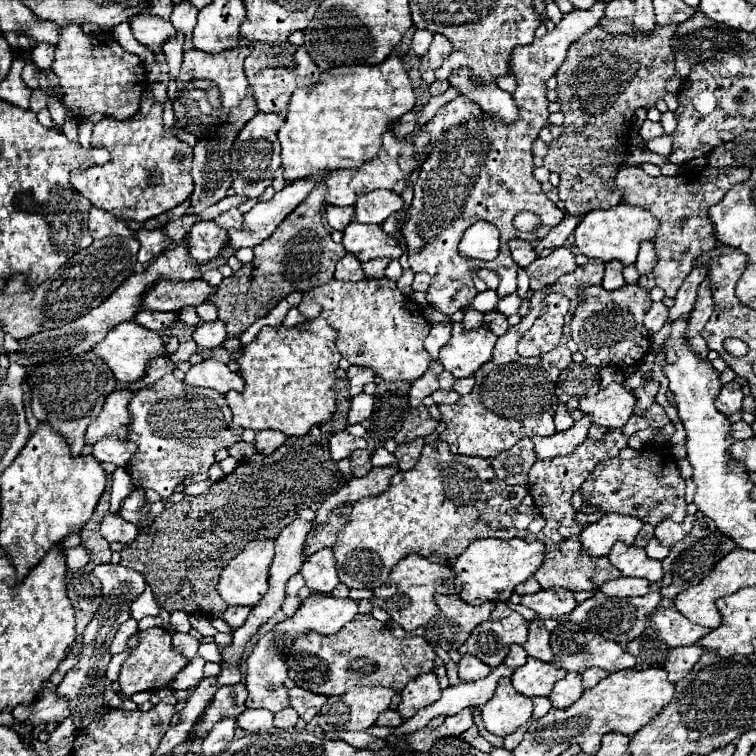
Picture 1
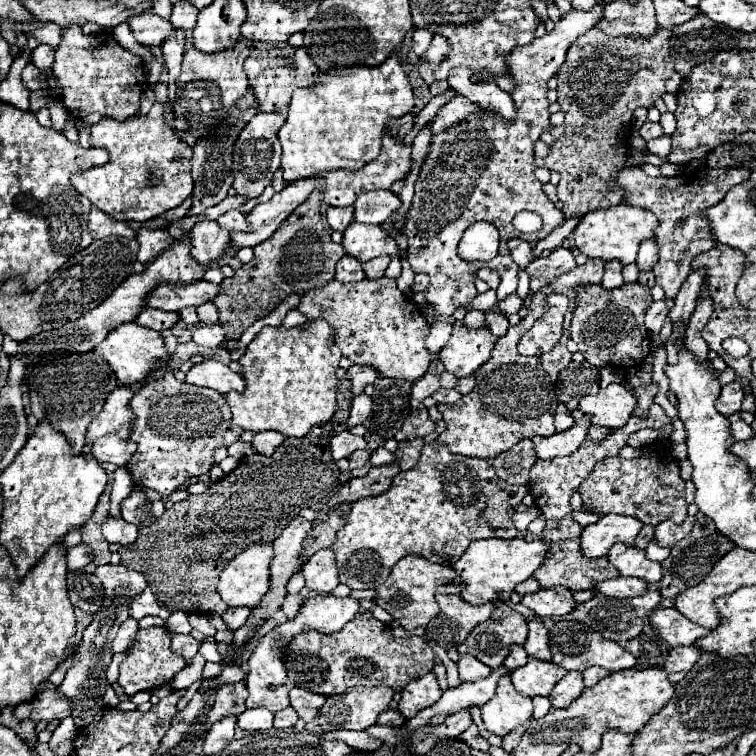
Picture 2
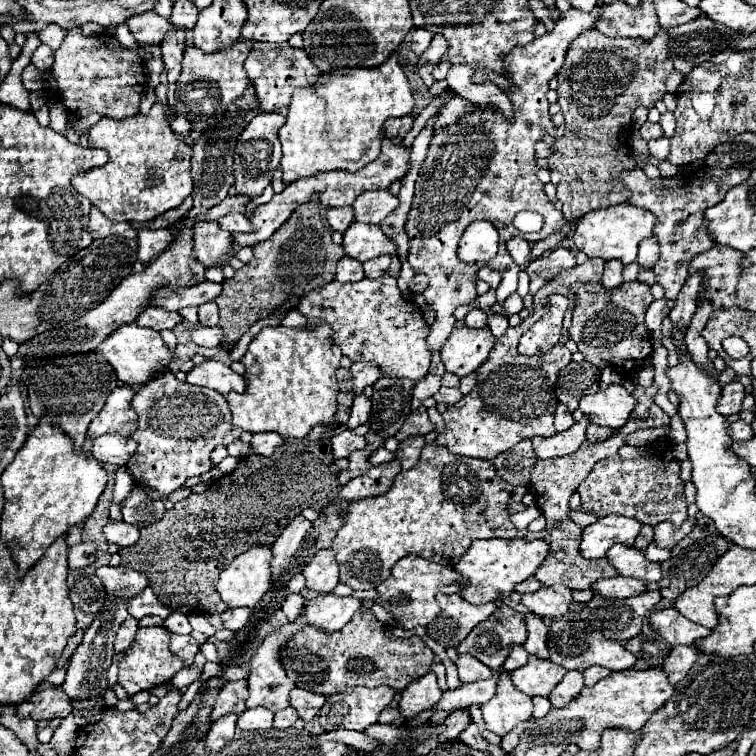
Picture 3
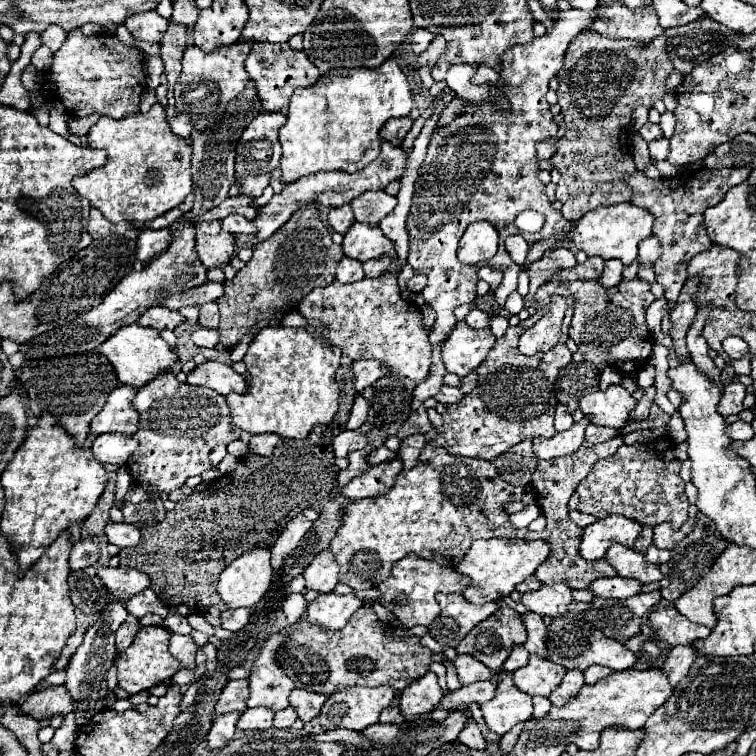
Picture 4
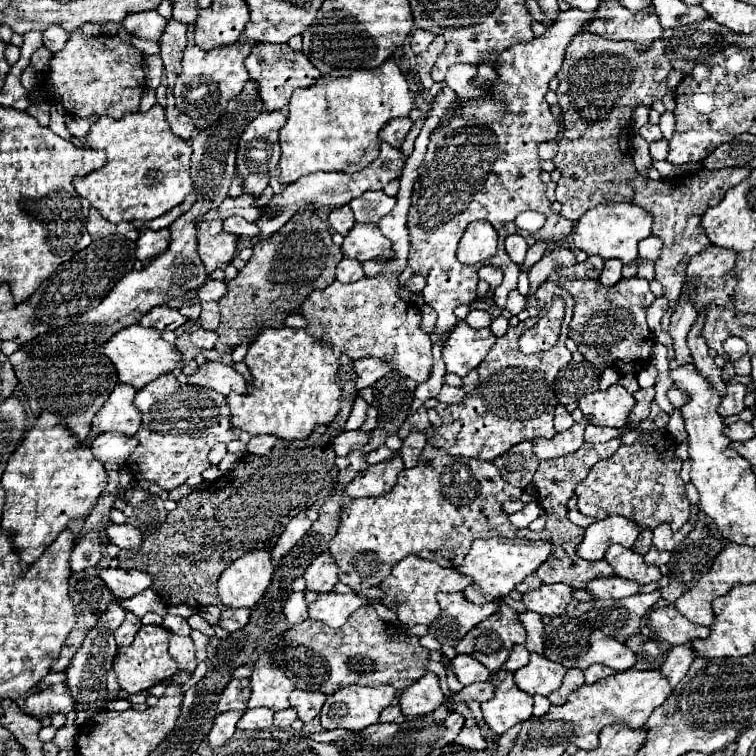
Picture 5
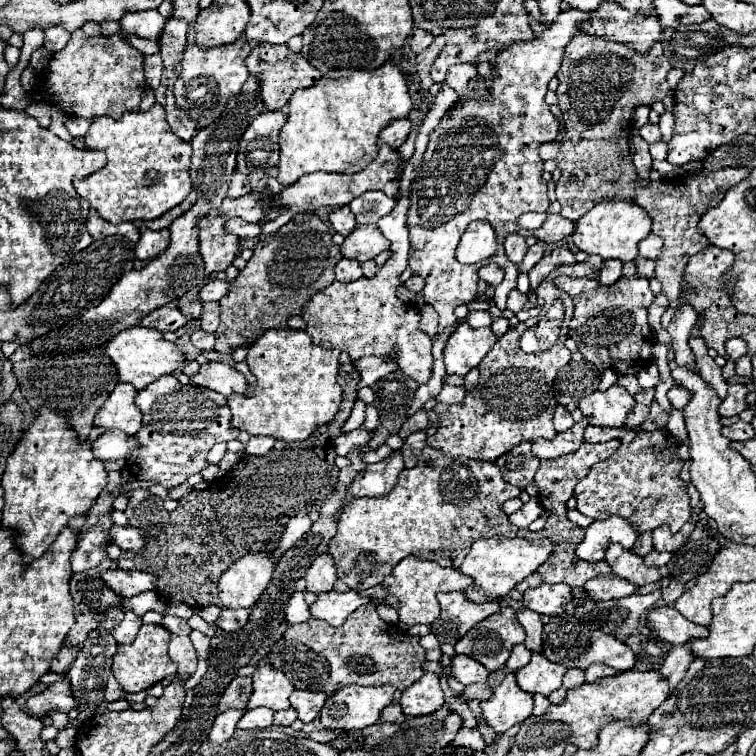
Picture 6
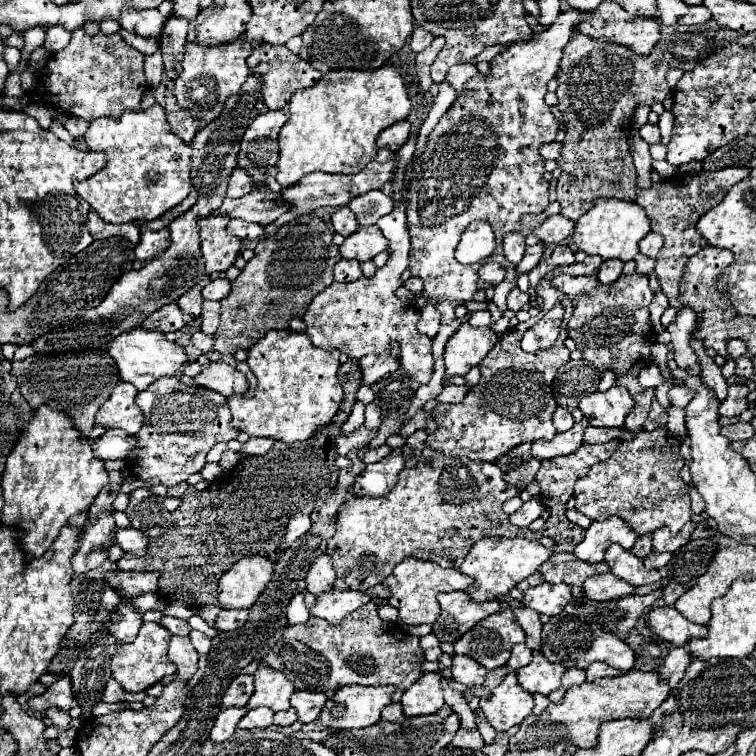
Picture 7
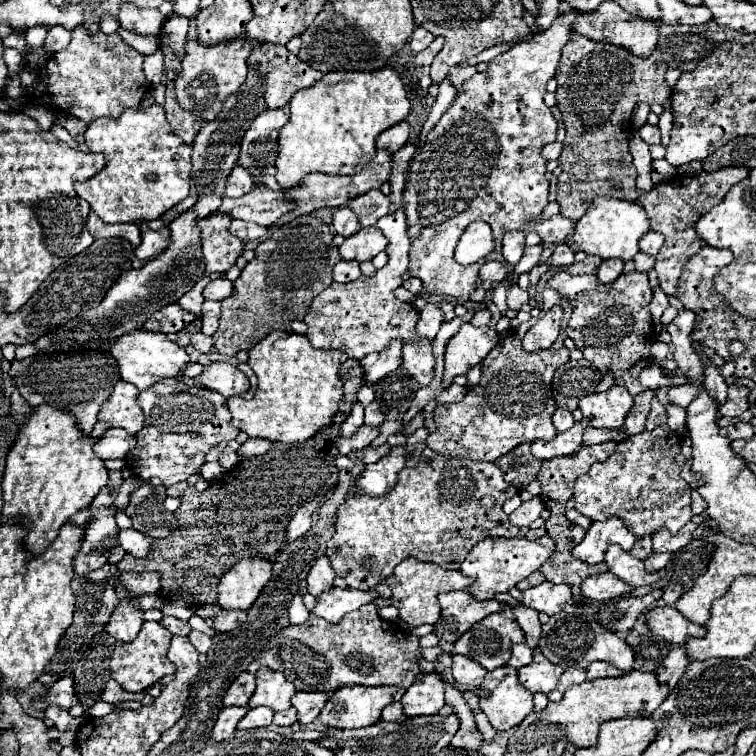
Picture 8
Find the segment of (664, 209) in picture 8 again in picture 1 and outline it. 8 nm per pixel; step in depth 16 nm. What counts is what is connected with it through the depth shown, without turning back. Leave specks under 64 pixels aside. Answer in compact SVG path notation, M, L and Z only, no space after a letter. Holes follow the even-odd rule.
M640 166L620 168L616 174L616 188L622 192L622 202L646 208L660 222L660 232L656 238L658 264L654 266L656 286L674 298L684 278L694 268L694 260L716 248L716 234L712 220L708 218L708 208L718 204L724 194L738 182L750 178L748 168L712 168L704 166L700 174L688 180L688 174L680 176L648 176Z

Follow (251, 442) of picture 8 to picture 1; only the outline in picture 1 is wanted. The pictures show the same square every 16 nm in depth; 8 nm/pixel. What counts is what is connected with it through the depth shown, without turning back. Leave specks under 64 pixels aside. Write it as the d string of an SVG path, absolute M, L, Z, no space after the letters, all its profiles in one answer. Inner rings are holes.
M262 430L256 434L256 440L254 440L258 452L262 452L262 454L272 454L284 442L286 442L286 436L276 430Z

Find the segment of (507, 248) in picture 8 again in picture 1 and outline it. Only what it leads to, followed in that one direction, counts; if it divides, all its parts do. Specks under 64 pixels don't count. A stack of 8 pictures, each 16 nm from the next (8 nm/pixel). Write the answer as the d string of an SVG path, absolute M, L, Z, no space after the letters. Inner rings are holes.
M512 240L510 250L512 250L514 262L520 266L532 264L532 260L536 260L536 256L538 256L536 250L530 246L530 242L524 242L524 240Z

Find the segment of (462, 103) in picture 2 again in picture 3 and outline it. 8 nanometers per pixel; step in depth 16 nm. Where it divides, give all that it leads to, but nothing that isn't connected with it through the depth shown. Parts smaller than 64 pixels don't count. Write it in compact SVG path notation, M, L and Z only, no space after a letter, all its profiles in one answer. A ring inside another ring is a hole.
M454 96L446 106L440 108L440 112L436 116L436 122L434 122L434 132L444 130L446 126L454 124L456 120L460 120L460 118L464 118L464 116L476 112L476 110L478 110L478 106L472 104L470 100L466 100L462 96Z

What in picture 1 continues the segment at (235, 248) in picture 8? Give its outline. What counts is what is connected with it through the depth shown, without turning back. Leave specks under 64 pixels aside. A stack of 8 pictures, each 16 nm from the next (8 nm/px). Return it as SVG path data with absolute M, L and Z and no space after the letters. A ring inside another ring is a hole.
M208 220L196 222L188 234L188 252L198 264L216 258L224 248L224 244L226 244L226 230L218 228L214 222Z

